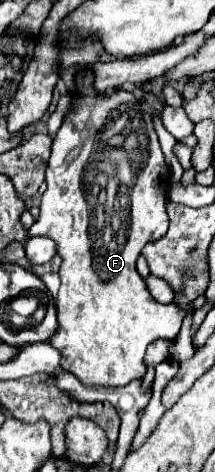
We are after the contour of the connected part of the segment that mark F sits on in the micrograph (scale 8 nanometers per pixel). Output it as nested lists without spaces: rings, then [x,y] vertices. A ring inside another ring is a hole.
[[[90,71],[78,75],[76,85],[80,93],[76,95],[60,131],[54,137],[52,155],[46,169],[48,187],[40,201],[40,217],[28,229],[28,235],[46,235],[54,239],[58,245],[58,255],[62,257],[58,271],[62,287],[56,299],[60,327],[50,341],[50,345],[62,355],[62,371],[72,373],[88,387],[120,387],[146,375],[146,347],[156,339],[174,339],[184,319],[184,311],[176,305],[158,303],[148,293],[144,279],[136,271],[136,259],[140,257],[142,247],[160,239],[168,229],[166,191],[170,173],[152,125],[152,115],[140,107],[134,93],[96,93]],[[124,181],[128,181],[128,201],[120,199],[118,193],[110,195],[108,187],[102,187],[104,183],[122,185]]]

